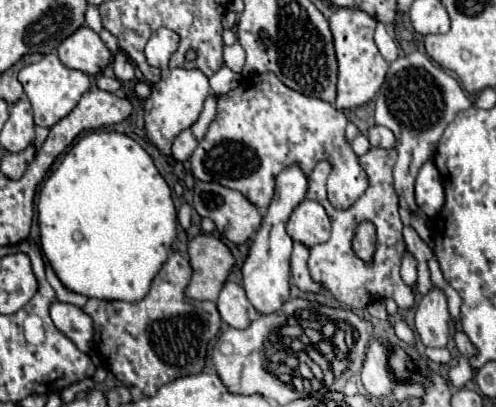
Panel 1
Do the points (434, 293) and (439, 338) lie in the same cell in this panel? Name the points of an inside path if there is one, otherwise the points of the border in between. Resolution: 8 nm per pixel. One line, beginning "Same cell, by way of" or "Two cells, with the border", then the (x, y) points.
Same cell, by way of (441, 304)

